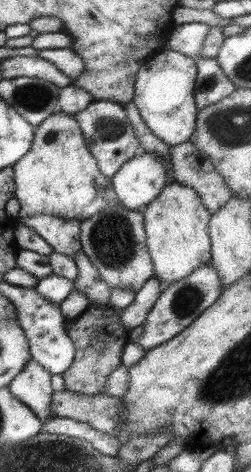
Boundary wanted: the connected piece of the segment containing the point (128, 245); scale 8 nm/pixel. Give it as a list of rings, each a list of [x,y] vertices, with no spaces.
[[[118,202],[101,207],[95,215],[80,222],[79,243],[85,257],[97,269],[109,290],[123,288],[137,293],[154,276],[151,258],[146,248],[146,235],[142,213],[125,208]]]

